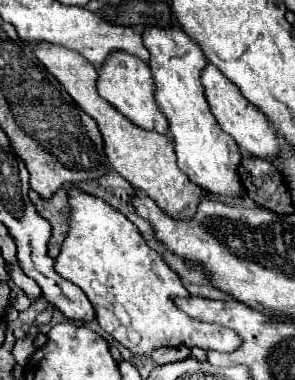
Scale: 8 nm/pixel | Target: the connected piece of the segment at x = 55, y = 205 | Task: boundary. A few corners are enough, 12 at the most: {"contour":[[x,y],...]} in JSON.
{"contour":[[60,187],[44,201],[30,189],[38,215],[52,225],[48,255],[58,257],[68,231],[68,197]]}

